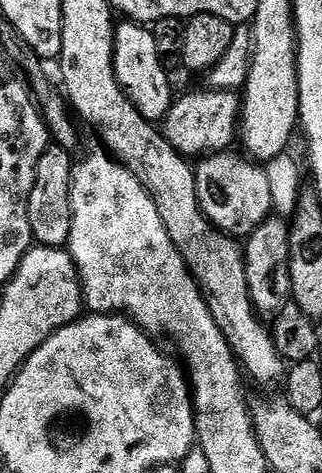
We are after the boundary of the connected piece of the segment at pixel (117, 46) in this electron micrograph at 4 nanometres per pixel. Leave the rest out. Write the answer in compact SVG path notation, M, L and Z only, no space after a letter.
M122 23L117 26L114 34L114 78L118 80L118 86L125 93L126 98L144 115L144 119L151 123L165 122L168 111L172 104L170 97L170 81L162 70L163 60L158 56L154 43L153 32L149 28L137 23Z

